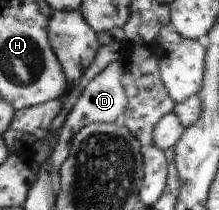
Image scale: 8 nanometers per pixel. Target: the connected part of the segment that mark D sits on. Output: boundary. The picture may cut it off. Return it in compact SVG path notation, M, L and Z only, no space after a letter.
M122 60L113 62L100 73L90 84L85 88L79 98L78 103L74 106L69 114L65 125L62 127L62 132L57 140L57 146L54 148L51 156L53 161L53 174L59 181L61 179L61 171L63 165L68 161L72 155L74 140L78 134L85 128L95 123L109 123L113 124L127 112L127 89L125 88L125 65Z

